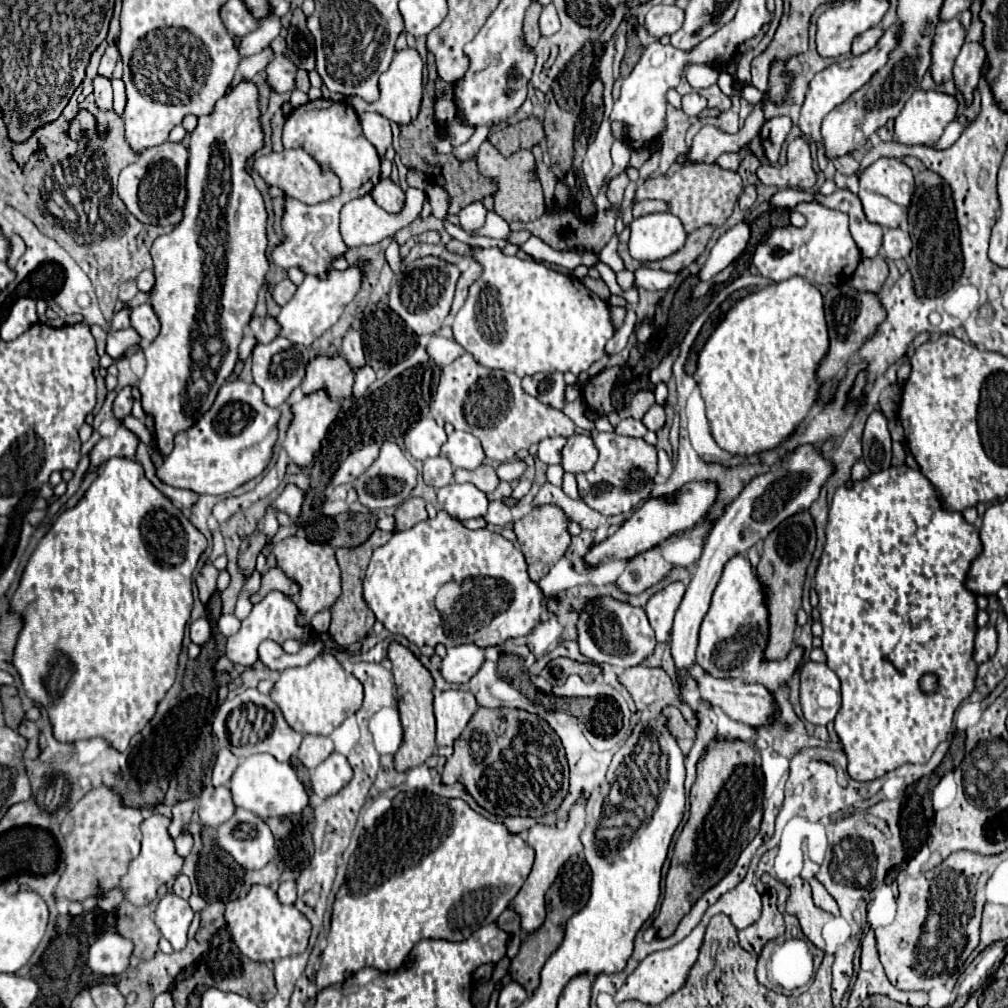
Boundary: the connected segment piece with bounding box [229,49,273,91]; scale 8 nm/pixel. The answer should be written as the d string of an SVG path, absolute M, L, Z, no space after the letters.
M263 49L263 51L257 53L257 55L245 57L245 59L239 63L239 69L237 69L235 77L233 77L233 83L231 83L229 91L231 91L235 85L239 85L241 81L251 81L259 71L265 69L265 65L267 65L271 59L273 59L271 49Z

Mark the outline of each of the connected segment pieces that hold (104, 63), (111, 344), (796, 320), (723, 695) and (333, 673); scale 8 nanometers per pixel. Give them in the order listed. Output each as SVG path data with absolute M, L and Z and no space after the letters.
M109 45L103 59L101 59L101 65L99 65L99 75L101 77L107 77L107 79L113 79L113 69L115 69L115 63L117 63L117 45Z
M133 327L107 333L107 353L113 359L119 359L129 347L139 345L139 343L141 343L141 337L139 337L139 333Z
M799 275L739 299L725 313L725 319L715 327L697 357L697 383L707 403L707 419L717 445L735 455L749 457L775 449L789 439L817 401L819 383L815 381L815 369L827 353L827 341L823 297L815 285Z
M697 663L689 669L689 677L693 677L697 681L699 693L703 697L703 701L707 701L713 707L719 707L727 713L727 717L731 717L737 723L745 723L749 727L759 727L769 723L769 713L773 711L773 695L763 687L763 685L735 685L731 679L715 679L709 673L705 673L705 669L701 669Z
M321 653L305 667L285 669L271 689L271 699L279 705L285 721L297 733L313 733L313 735L329 735L335 727L339 727L349 713L355 713L363 703L363 685L335 659L331 653Z

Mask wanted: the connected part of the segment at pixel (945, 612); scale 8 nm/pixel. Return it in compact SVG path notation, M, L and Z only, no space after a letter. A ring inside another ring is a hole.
M907 465L889 467L875 475L869 475L863 481L853 481L851 487L843 485L835 491L831 509L829 509L829 523L827 523L827 541L825 549L819 559L817 575L815 575L815 591L819 595L819 613L823 623L823 651L827 655L827 667L835 671L835 675L841 681L841 693L843 693L843 705L835 717L835 733L843 745L843 751L847 755L847 773L855 781L875 781L883 777L885 773L905 765L905 763L927 763L933 755L935 747L945 741L951 725L953 725L953 713L961 705L963 699L967 699L975 689L975 677L977 677L977 663L973 661L973 649L975 649L975 617L977 617L977 603L975 593L971 593L965 587L967 571L971 567L971 561L983 551L979 541L979 531L963 519L961 513L949 511L943 507L937 489L923 477L921 471L915 471ZM925 671L933 671L939 677L939 691L933 695L925 695L919 689L919 677Z

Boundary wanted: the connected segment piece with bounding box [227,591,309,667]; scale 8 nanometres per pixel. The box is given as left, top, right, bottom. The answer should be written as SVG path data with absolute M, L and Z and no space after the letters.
M271 591L261 603L257 603L251 611L251 615L247 619L243 619L241 629L227 638L227 659L231 663L239 663L239 665L253 665L257 659L257 647L261 641L265 639L273 639L277 643L283 643L285 639L307 639L309 631L297 627L295 623L295 615L297 615L297 605L293 599L285 597L279 591Z

